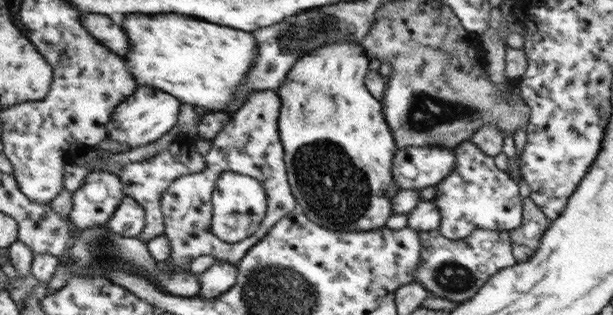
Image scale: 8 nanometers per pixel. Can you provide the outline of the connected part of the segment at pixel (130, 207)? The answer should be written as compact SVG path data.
M127 196L108 226L122 236L139 238L147 227L147 214L142 202Z

